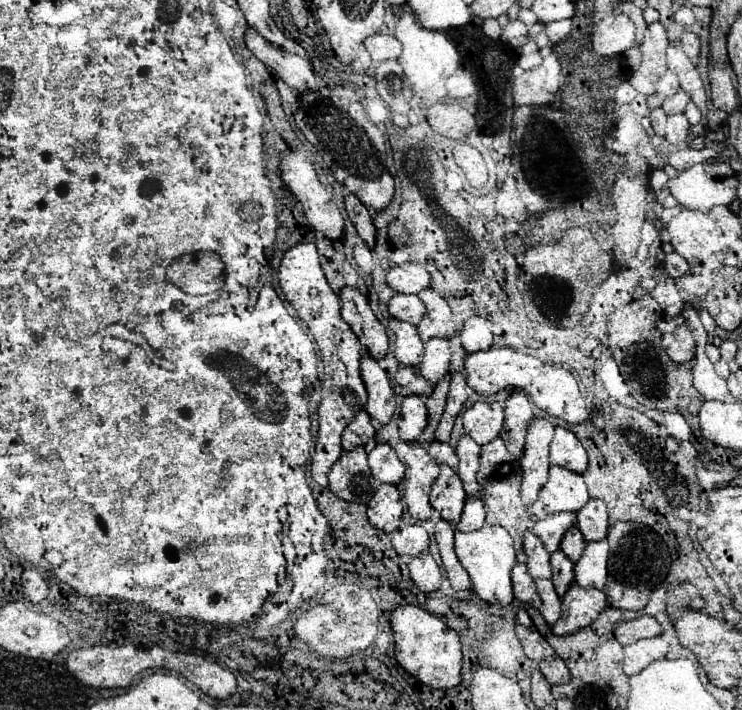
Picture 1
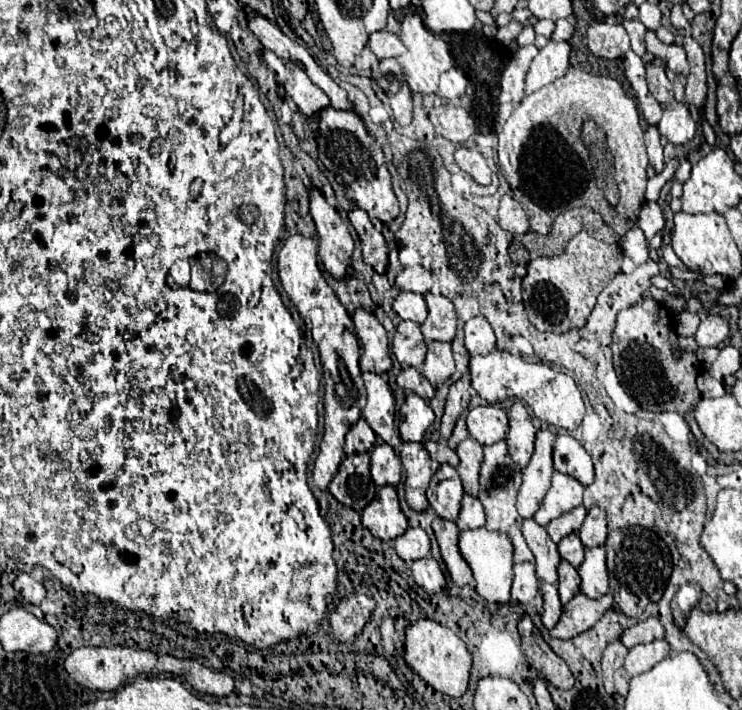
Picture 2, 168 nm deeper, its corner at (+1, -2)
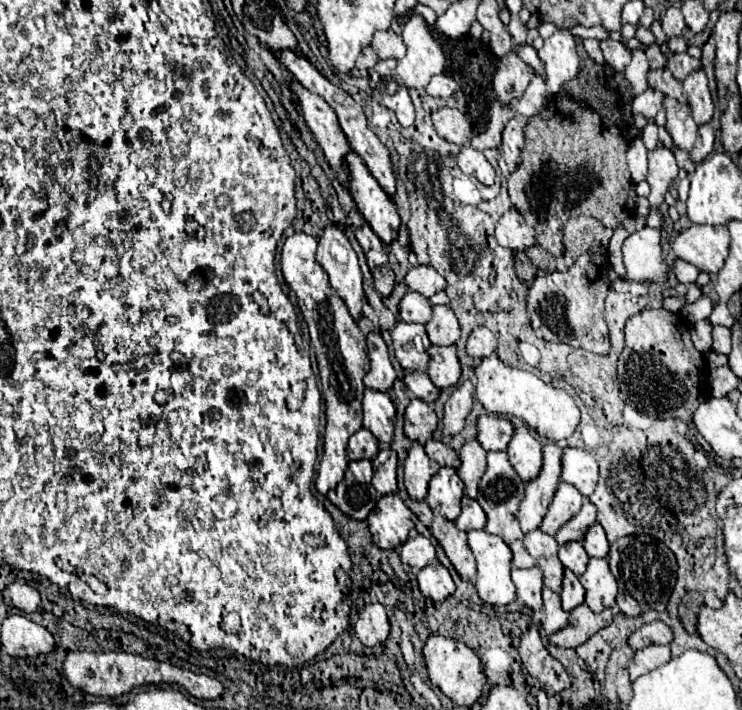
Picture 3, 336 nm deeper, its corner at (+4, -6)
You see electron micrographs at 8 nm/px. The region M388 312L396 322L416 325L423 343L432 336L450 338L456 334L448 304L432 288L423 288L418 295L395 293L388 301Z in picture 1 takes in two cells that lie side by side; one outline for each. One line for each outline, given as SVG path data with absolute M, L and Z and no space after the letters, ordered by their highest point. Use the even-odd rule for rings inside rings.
M432 288L420 290L418 298L425 307L425 314L416 325L422 342L426 342L432 336L448 336L448 338L454 336L456 326L454 326L452 312L444 298Z
M395 293L388 301L388 312L396 322L417 325L425 314L425 307L418 295Z

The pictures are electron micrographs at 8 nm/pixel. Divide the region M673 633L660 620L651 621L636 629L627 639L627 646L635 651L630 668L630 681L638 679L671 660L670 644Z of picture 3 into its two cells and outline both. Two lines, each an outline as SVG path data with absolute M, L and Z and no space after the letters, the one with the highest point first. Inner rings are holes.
M660 620L651 621L636 629L627 639L627 646L637 651L651 645L670 645L673 633L670 626Z
M651 645L637 650L632 658L630 668L630 681L638 679L671 660L671 649L669 645Z

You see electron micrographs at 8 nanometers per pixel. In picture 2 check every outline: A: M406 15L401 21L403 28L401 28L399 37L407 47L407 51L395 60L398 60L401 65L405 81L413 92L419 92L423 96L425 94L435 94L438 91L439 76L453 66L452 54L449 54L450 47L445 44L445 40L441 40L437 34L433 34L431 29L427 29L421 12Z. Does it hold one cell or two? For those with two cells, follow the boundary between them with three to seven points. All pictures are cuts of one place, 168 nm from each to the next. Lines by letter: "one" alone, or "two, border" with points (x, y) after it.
A: one

